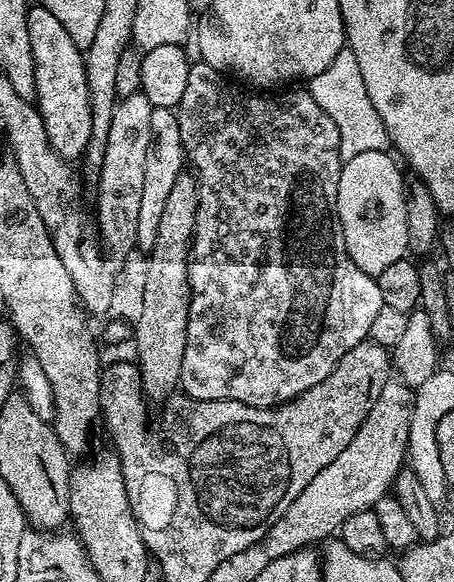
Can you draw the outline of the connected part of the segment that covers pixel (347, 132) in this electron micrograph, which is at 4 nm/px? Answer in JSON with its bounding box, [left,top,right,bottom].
[308,47,390,158]

